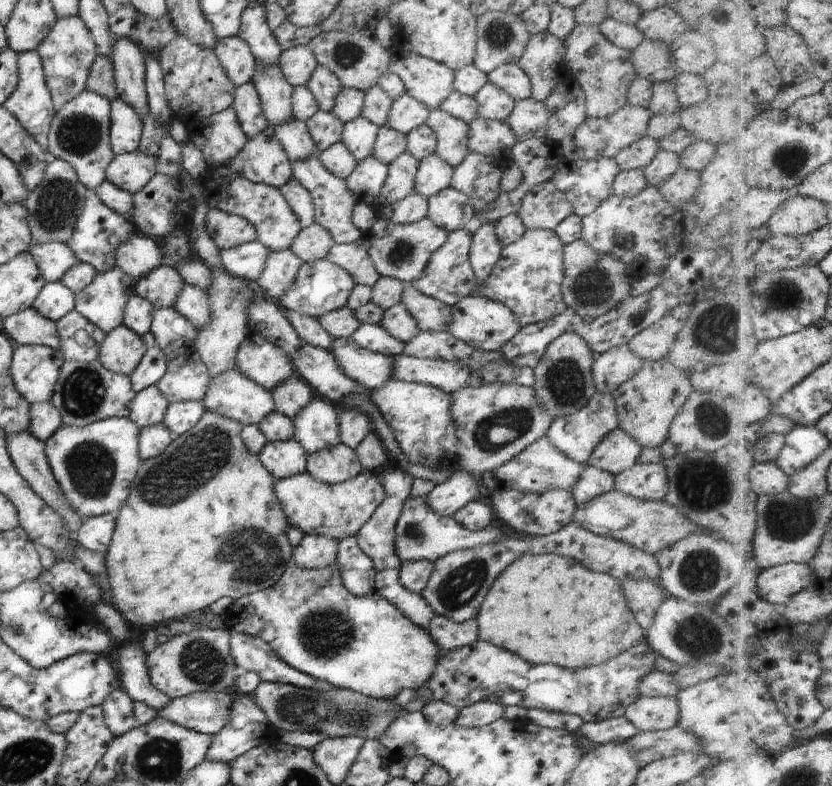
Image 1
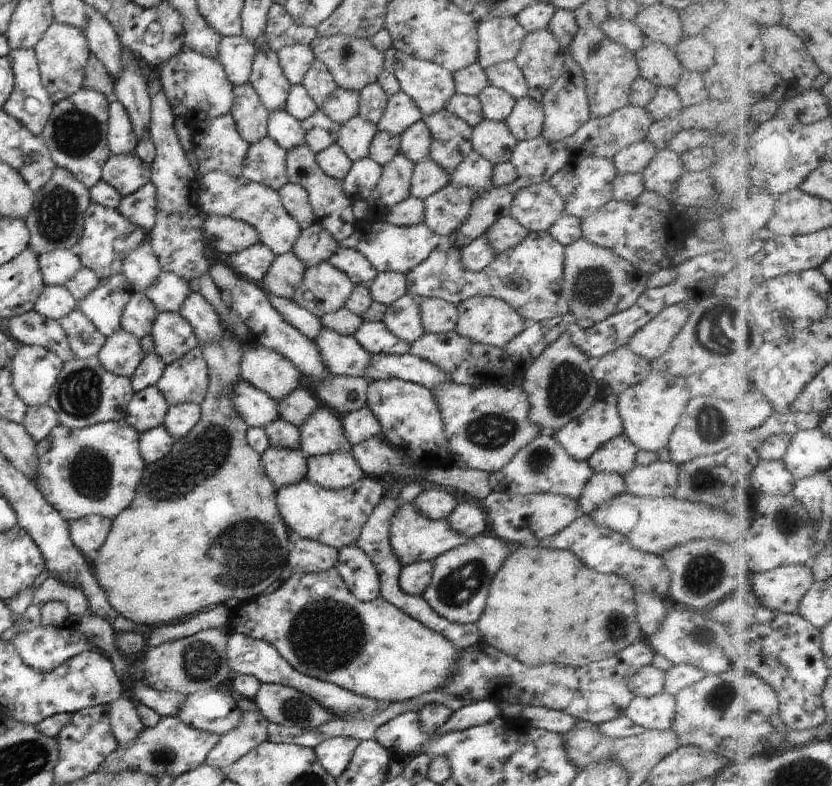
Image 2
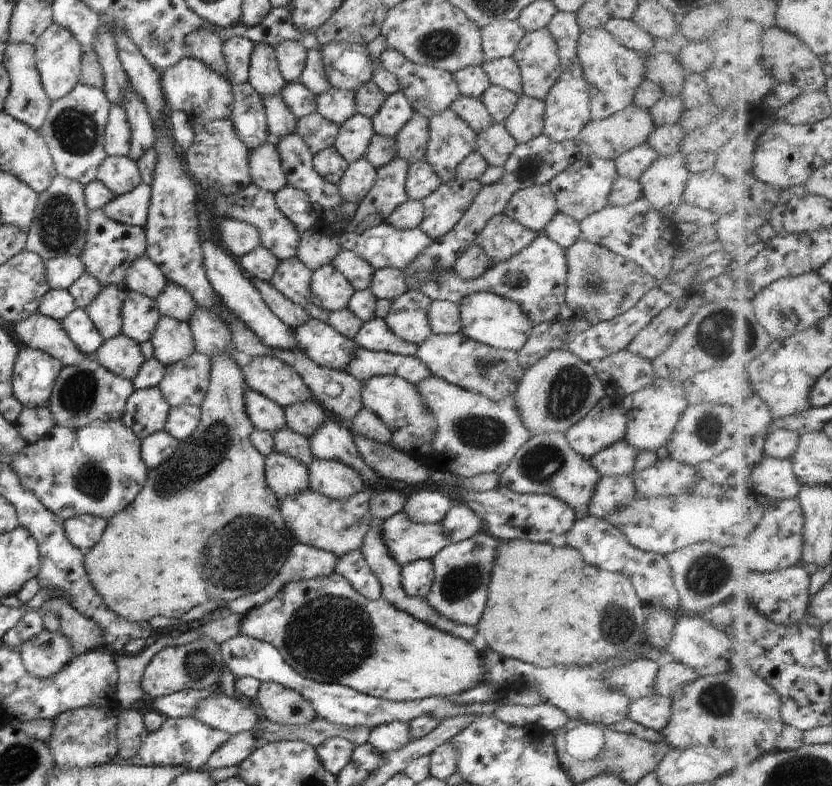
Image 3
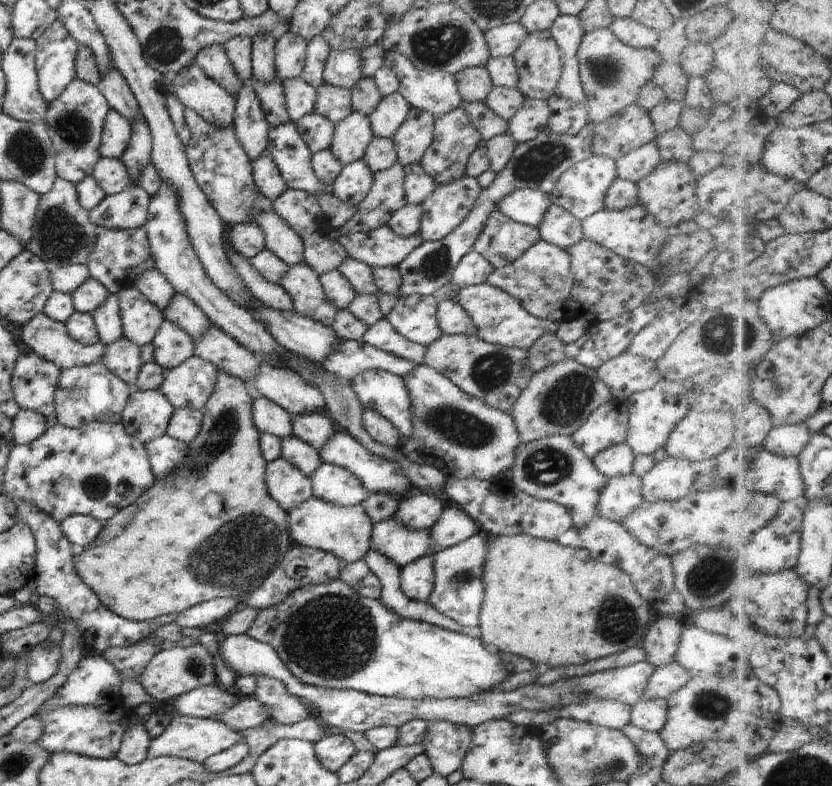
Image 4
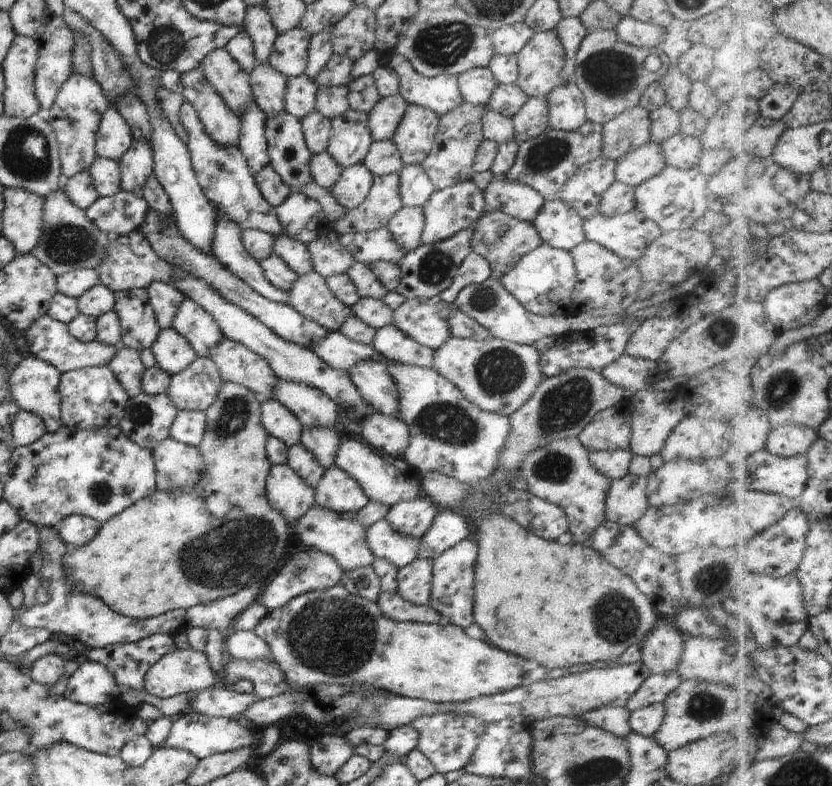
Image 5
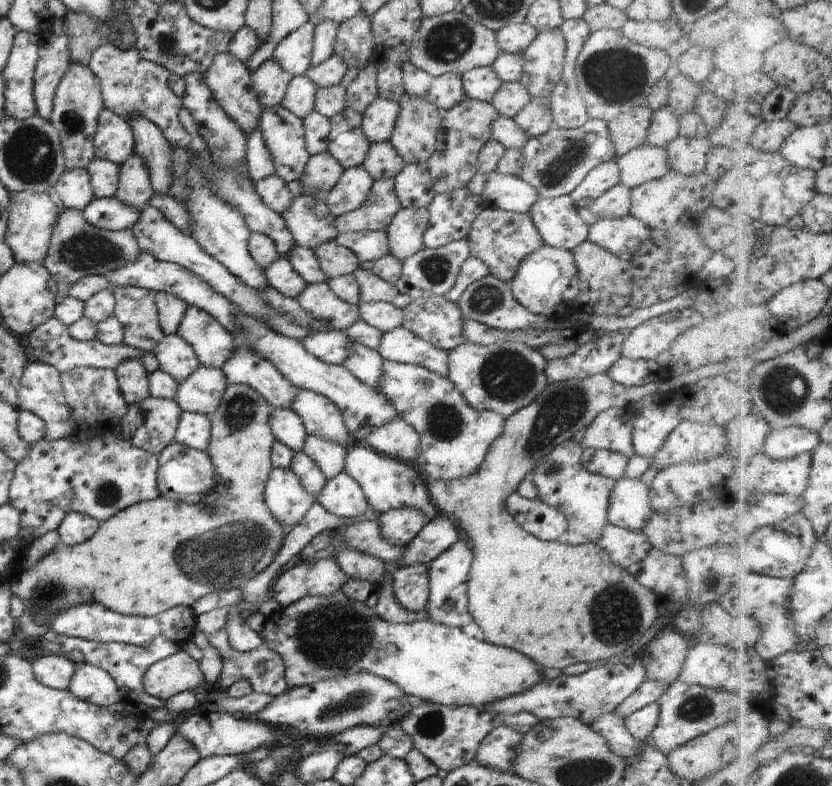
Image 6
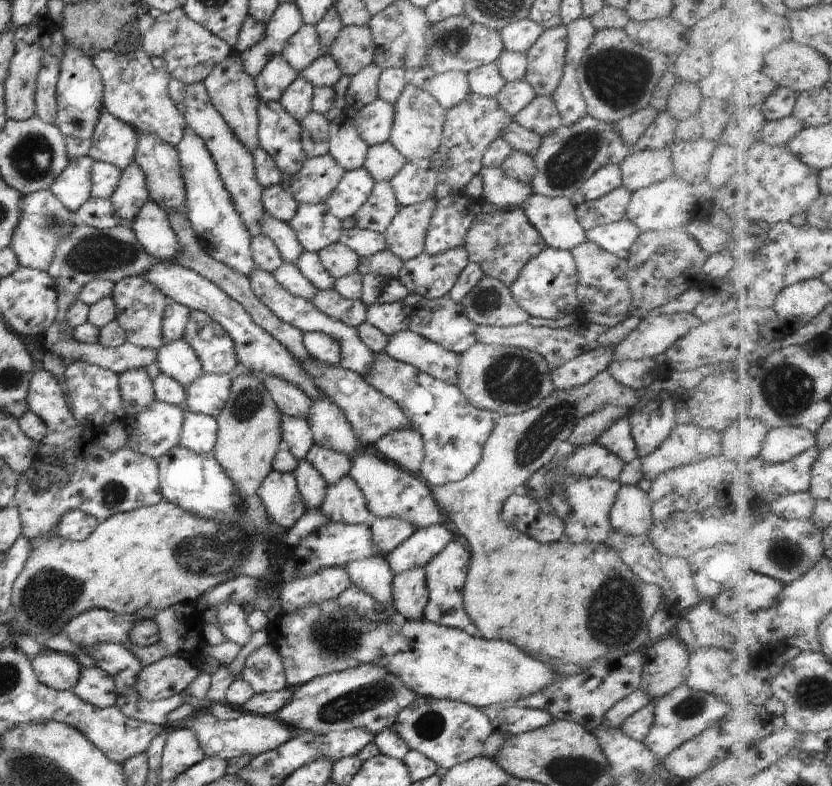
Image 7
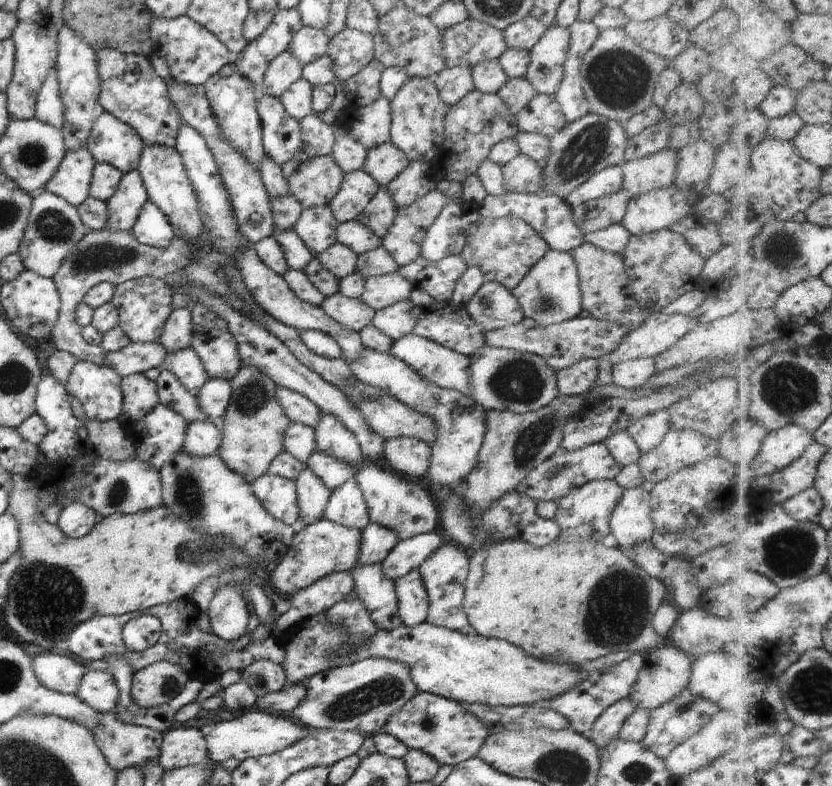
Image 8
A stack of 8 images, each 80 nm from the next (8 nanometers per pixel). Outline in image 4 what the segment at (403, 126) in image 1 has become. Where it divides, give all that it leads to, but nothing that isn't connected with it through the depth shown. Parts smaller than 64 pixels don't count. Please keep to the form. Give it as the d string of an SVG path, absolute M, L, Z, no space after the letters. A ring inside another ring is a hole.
M398 91L384 96L376 110L368 117L374 137L393 139L398 128L406 122L406 116L411 109Z

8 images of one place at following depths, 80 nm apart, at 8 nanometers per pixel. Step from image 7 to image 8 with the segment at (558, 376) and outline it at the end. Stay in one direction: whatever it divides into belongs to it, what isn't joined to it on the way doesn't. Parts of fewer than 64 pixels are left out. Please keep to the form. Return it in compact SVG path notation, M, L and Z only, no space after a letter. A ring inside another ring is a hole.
M595 359L579 360L568 368L555 371L557 389L562 397L573 397L588 393L598 380Z

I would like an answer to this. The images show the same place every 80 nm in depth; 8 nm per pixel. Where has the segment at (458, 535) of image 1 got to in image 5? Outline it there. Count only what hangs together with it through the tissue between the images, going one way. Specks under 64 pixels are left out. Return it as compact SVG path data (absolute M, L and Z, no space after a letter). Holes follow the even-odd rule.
M386 519L366 527L365 541L375 557L386 559L397 569L417 557L419 539L398 534Z

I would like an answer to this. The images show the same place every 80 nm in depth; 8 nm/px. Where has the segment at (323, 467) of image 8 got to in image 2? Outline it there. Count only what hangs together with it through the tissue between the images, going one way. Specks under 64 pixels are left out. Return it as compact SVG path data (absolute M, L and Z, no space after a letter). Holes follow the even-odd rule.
M303 383L296 390L292 390L288 396L278 400L277 408L283 420L298 427L302 426L306 422L306 418L318 408L318 402Z

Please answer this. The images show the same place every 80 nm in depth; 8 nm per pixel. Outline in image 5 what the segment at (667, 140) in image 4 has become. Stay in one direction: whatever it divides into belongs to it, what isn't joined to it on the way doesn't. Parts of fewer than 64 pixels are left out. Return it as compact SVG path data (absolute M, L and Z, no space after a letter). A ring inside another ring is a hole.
M682 132L666 139L660 146L667 166L682 170L694 169L694 166L698 164L700 154L702 154L700 140L688 138Z

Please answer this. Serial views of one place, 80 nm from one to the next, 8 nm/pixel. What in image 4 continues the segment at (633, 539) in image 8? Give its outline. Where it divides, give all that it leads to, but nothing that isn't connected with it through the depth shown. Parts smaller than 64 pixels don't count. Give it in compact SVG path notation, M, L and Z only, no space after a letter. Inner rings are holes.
M632 474L608 478L606 486L598 496L598 514L610 521L618 520L632 514L643 502L640 477Z

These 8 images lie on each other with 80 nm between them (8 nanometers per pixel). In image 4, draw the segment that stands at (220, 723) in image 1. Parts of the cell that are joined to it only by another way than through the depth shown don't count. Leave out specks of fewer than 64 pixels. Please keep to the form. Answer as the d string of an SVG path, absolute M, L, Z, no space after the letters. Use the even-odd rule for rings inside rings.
M241 697L230 710L226 710L224 714L218 714L214 720L242 733L242 730L258 728L266 720L272 719L268 706L262 706L255 697Z

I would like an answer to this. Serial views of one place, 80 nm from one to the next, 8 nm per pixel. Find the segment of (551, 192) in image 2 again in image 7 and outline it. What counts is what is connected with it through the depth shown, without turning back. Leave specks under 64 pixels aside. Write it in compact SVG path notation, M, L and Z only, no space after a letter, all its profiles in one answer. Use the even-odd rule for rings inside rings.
M482 167L479 174L483 180L483 200L502 209L519 208L533 192L530 185L510 178L500 167Z

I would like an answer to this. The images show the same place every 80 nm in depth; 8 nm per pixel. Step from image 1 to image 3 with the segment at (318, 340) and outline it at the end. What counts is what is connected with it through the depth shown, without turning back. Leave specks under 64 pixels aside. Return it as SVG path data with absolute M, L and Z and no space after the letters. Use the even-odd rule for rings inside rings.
M248 276L248 278L256 286L256 290L260 292L262 300L266 302L266 306L270 306L270 310L284 324L288 324L291 328L298 328L298 326L302 328L304 322L310 322L311 317L302 306L298 306L298 304L288 300L286 296L282 296L278 290L275 290L268 284L268 281L258 280L254 276Z

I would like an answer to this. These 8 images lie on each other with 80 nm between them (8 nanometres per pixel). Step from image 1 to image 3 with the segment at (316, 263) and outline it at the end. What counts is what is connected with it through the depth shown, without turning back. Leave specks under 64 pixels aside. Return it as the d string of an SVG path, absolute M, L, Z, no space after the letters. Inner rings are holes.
M331 265L311 271L310 302L328 313L347 308L355 292L350 282Z

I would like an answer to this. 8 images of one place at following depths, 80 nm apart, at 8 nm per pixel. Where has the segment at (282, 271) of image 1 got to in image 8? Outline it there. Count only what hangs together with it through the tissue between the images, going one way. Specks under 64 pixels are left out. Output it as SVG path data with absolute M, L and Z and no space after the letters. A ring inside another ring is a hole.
M340 292L325 297L320 307L330 318L358 334L365 326L372 324L375 315L375 310L362 300L345 297Z

